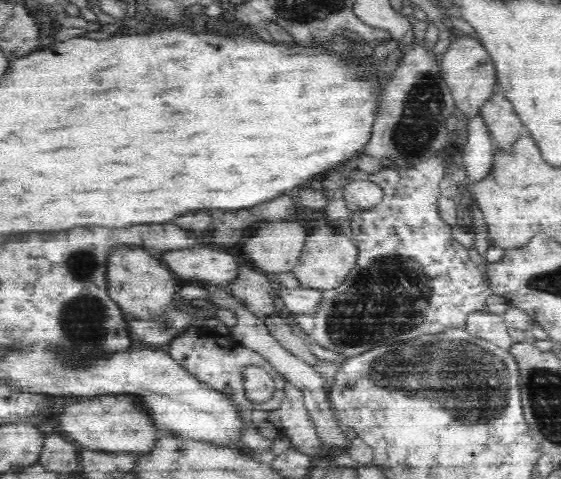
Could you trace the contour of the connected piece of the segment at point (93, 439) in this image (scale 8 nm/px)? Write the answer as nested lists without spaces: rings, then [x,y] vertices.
[[[108,396],[108,398],[84,398],[70,406],[58,410],[58,420],[63,435],[80,443],[80,446],[92,450],[108,450],[108,452],[148,452],[152,450],[152,442],[156,442],[158,434],[152,426],[152,420],[136,402],[130,398]]]

